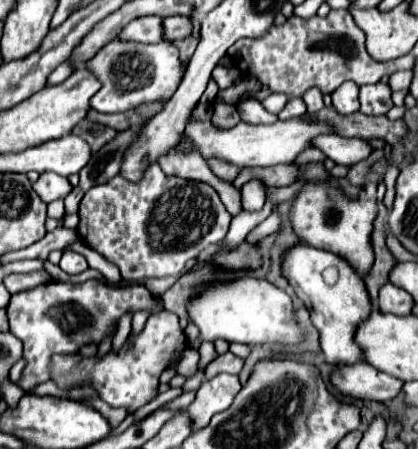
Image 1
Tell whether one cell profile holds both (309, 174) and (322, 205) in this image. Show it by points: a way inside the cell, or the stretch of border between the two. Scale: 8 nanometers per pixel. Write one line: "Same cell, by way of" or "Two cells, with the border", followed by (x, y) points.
Same cell, by way of (320, 189)

